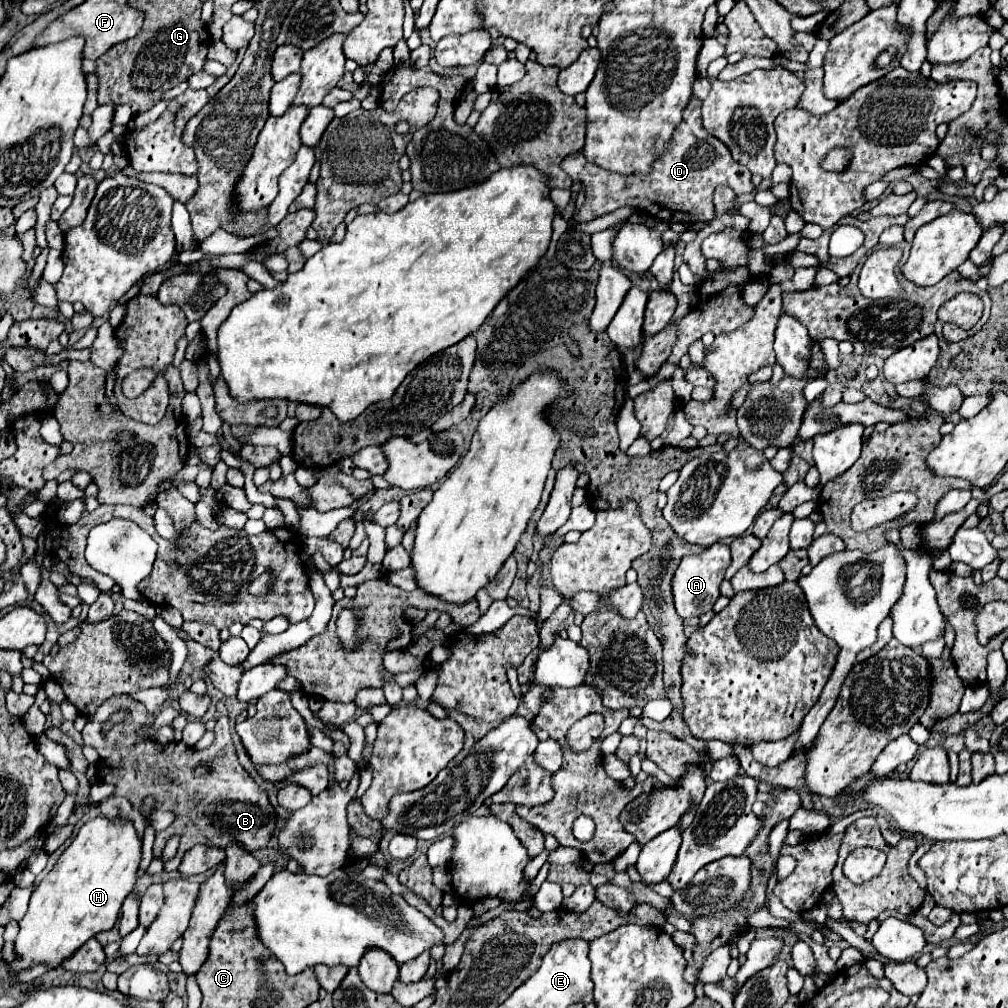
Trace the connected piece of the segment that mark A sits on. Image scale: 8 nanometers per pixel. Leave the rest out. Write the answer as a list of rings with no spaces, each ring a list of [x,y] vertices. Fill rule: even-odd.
[[[717,542],[713,546],[709,546],[707,550],[703,550],[701,554],[691,554],[685,556],[675,574],[673,574],[673,604],[677,614],[685,620],[685,618],[693,618],[693,616],[701,616],[705,612],[709,612],[715,604],[715,600],[719,598],[719,584],[725,576],[725,570],[731,564],[731,554],[729,554],[729,546],[723,542]]]

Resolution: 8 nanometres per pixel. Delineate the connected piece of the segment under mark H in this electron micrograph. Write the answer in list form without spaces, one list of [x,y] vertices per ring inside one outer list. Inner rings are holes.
[[[97,816],[83,824],[71,846],[57,860],[55,868],[31,894],[29,910],[23,920],[19,920],[11,972],[19,974],[37,964],[45,964],[53,970],[73,956],[73,952],[89,938],[111,930],[123,900],[137,880],[139,860],[141,840],[131,822]]]

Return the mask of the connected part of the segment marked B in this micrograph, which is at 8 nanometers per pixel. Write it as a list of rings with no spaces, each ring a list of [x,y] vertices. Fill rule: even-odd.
[[[113,696],[97,708],[81,734],[83,744],[89,744],[99,752],[97,780],[113,784],[115,796],[125,796],[135,810],[143,810],[143,800],[151,796],[155,800],[155,808],[175,814],[175,820],[167,830],[155,832],[155,858],[161,858],[163,848],[171,836],[181,838],[175,860],[165,862],[165,872],[175,870],[181,862],[181,856],[195,844],[225,850],[225,846],[237,842],[249,852],[265,846],[272,838],[271,822],[275,822],[275,810],[269,804],[267,794],[257,788],[253,778],[237,762],[235,750],[231,746],[227,716],[217,718],[217,724],[213,728],[215,740],[209,748],[191,750],[183,742],[159,744],[153,738],[141,734],[143,712],[147,712],[147,708],[141,702],[135,702],[131,696]],[[119,710],[127,710],[129,714],[123,722],[113,724],[107,732],[103,732],[105,722]],[[197,764],[205,764],[209,772],[205,776],[195,776]]]

